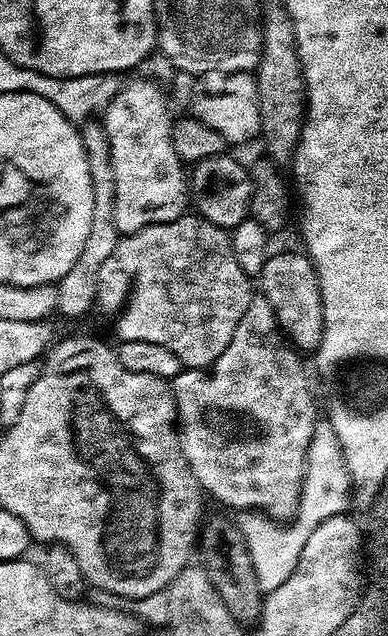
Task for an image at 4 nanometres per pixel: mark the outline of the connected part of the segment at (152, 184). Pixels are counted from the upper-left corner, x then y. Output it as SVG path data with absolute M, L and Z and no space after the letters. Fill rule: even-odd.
M134 79L123 85L104 112L104 126L108 141L112 145L112 173L116 173L116 201L114 202L114 223L119 232L139 231L148 225L176 221L188 211L188 175L184 164L172 149L170 124L171 104L167 92L161 91L150 79Z

